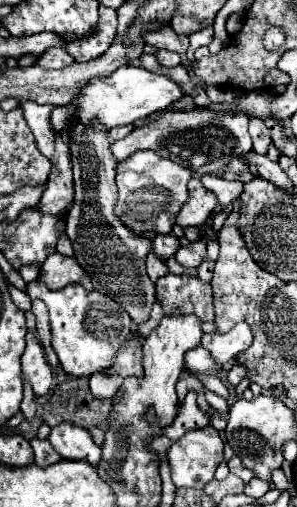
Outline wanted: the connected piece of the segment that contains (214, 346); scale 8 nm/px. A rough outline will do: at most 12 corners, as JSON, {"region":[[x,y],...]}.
{"region":[[238,324],[226,334],[204,334],[200,346],[218,368],[250,348],[252,332]]}

